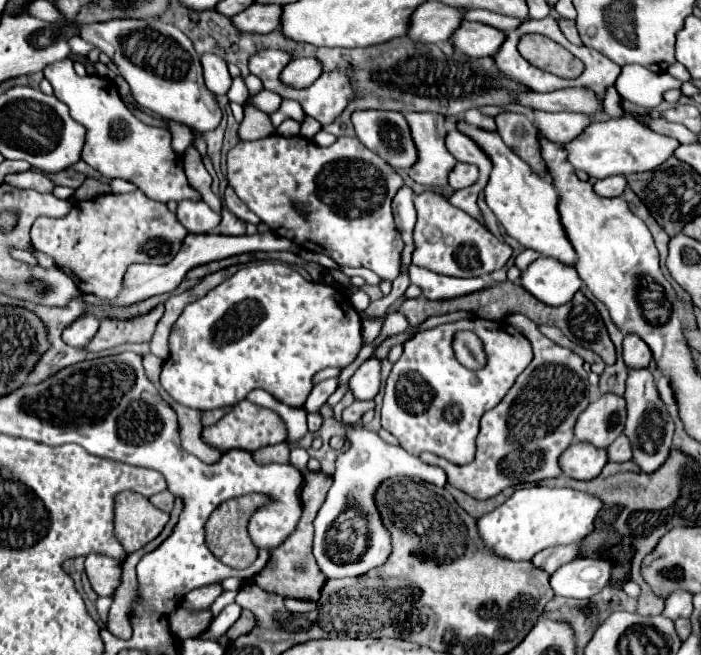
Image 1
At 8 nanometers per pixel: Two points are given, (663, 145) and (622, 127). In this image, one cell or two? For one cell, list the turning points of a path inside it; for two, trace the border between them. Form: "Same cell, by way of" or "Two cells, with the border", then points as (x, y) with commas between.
Same cell, by way of (642, 133)

